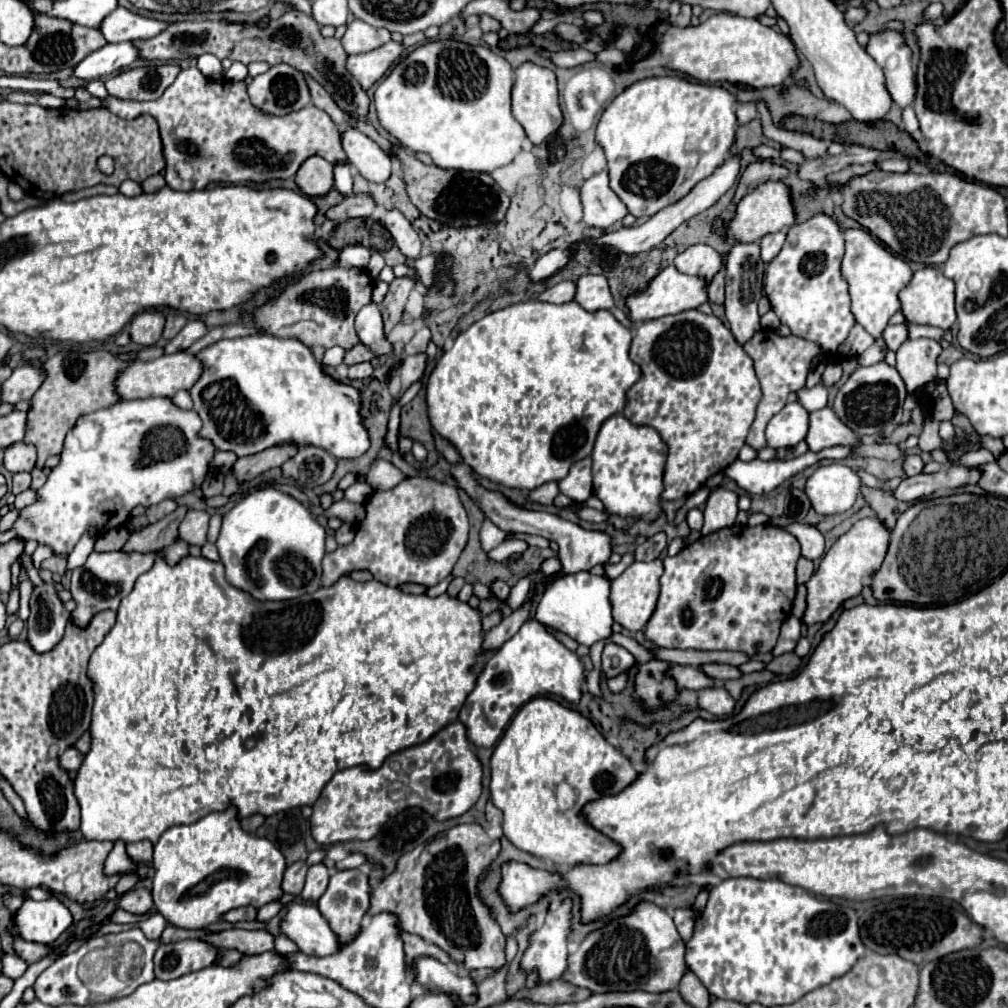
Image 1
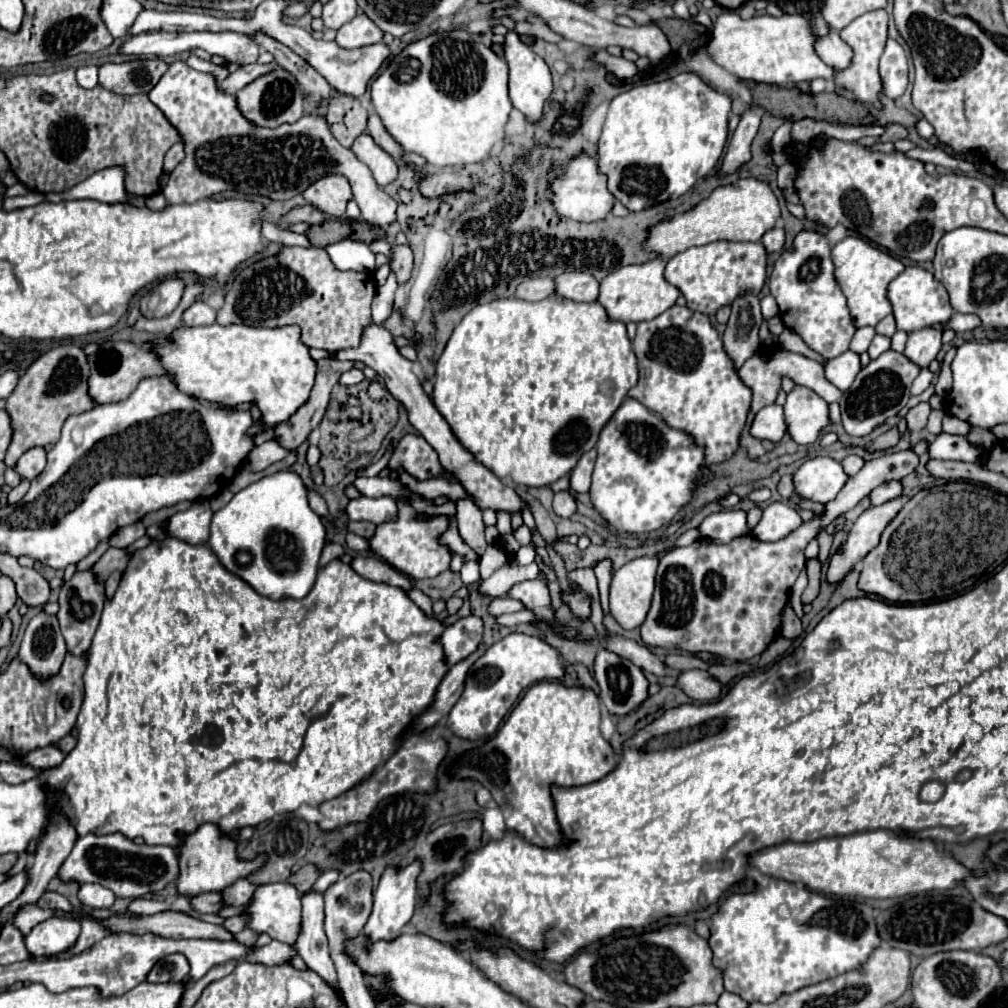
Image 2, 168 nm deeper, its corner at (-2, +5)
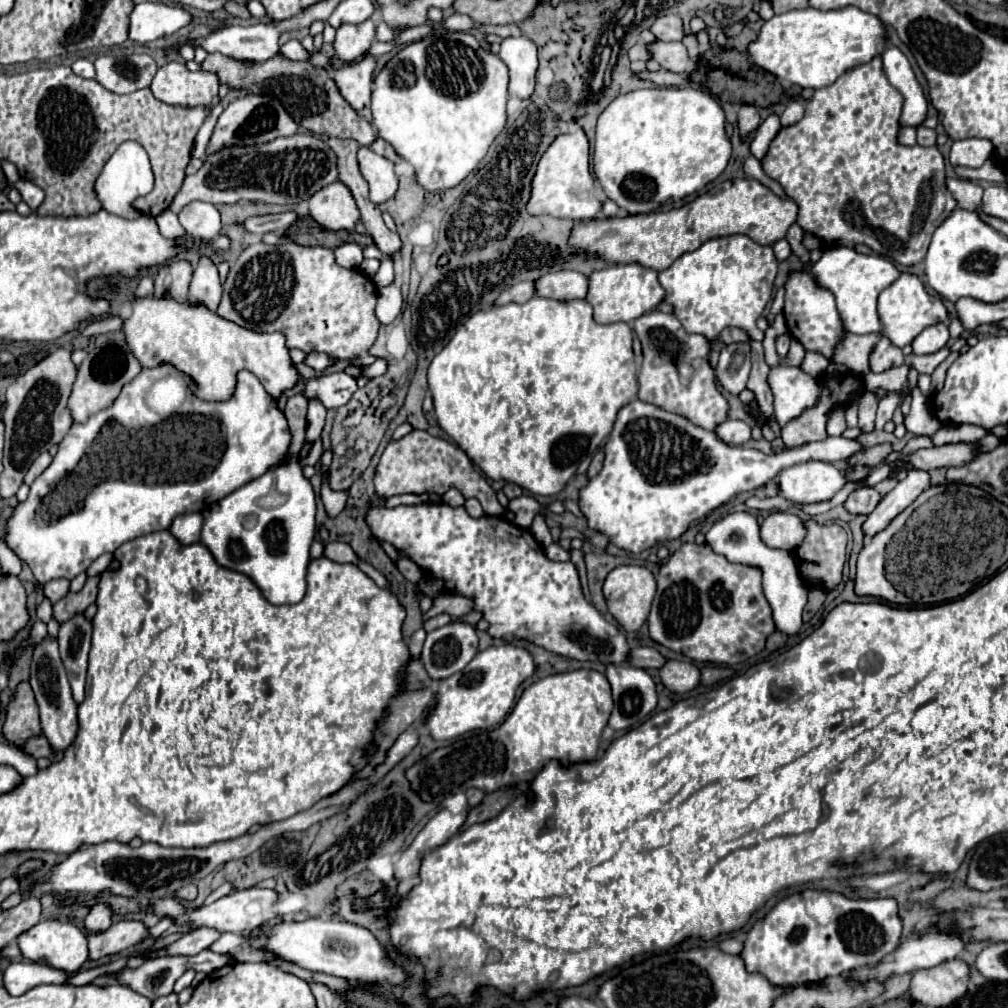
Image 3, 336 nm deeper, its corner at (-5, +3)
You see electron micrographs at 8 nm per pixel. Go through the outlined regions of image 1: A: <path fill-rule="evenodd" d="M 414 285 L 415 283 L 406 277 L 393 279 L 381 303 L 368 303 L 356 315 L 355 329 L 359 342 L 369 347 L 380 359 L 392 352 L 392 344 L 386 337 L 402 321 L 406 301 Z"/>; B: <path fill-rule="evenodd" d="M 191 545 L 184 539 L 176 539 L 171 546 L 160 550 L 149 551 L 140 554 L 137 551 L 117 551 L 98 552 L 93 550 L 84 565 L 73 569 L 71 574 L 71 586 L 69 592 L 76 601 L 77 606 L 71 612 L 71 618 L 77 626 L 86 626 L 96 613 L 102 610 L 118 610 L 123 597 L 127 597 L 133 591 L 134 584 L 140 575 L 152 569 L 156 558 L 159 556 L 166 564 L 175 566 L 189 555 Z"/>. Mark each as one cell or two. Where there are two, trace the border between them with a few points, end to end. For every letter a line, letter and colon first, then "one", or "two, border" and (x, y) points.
A: two, border (379, 304), (383, 332), (386, 336)
B: one

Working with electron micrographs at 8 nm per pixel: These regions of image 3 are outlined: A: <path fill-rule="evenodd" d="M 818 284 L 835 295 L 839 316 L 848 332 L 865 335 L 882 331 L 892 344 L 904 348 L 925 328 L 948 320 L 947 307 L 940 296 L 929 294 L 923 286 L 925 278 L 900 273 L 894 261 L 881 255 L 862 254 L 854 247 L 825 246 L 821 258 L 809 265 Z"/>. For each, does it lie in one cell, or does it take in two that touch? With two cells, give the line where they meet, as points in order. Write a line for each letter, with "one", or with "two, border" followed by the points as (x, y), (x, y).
A: two, border (900, 273), (877, 299), (877, 313), (882, 330)

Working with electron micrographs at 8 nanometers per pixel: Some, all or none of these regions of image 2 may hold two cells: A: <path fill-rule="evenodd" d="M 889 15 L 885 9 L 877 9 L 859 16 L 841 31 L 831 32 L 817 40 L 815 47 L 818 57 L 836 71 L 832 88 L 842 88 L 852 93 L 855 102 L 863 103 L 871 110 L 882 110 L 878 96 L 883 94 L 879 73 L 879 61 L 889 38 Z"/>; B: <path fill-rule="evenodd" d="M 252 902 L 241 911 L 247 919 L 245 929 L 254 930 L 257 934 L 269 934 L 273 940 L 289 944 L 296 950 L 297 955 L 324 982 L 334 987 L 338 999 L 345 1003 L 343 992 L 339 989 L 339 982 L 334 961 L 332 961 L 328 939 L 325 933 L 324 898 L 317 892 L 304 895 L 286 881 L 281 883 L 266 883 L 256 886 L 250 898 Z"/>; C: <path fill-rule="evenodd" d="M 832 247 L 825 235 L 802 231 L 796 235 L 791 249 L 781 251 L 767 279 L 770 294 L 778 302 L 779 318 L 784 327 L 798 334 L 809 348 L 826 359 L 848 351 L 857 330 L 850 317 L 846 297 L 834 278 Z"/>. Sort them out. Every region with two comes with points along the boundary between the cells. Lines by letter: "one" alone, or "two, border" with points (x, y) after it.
A: two, border (839, 31), (839, 37), (851, 49), (852, 57), (845, 68), (836, 72)
B: two, border (302, 894), (300, 896), (301, 912), (297, 936), (291, 944)
C: one

